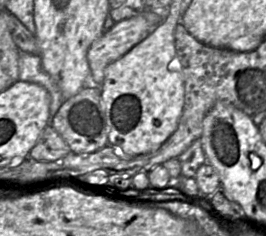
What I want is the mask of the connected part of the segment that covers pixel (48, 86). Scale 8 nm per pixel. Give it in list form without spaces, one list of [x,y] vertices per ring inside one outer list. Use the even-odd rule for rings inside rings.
[[[20,51],[19,81],[39,84],[49,92],[51,97],[51,118],[53,118],[53,116],[59,110],[59,107],[61,107],[66,101],[59,87],[44,70],[39,54],[31,54]]]

